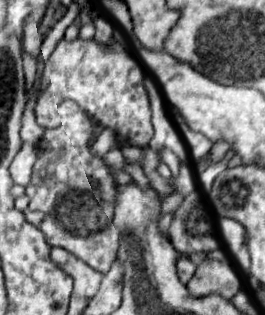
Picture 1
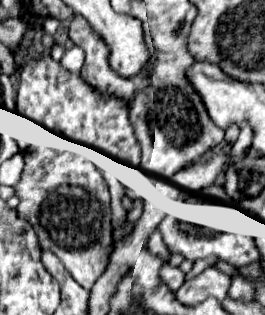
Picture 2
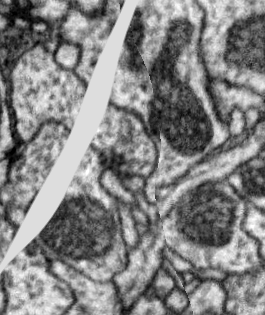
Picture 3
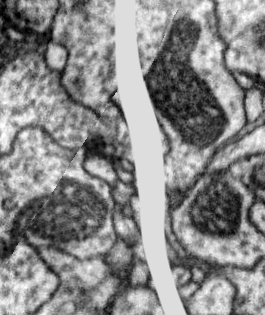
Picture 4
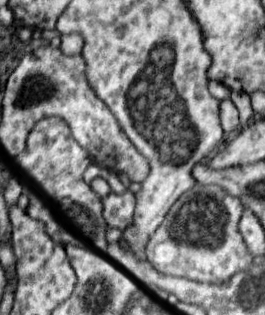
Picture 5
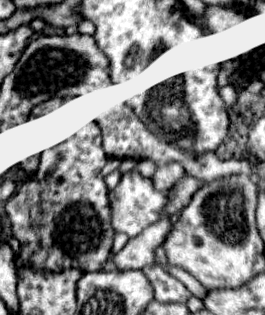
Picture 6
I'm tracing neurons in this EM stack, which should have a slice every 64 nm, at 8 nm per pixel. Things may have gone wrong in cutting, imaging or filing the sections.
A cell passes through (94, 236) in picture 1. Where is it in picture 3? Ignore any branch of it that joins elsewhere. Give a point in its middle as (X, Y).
(70, 213)

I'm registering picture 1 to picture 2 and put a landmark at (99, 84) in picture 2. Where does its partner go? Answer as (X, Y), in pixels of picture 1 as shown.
(110, 57)

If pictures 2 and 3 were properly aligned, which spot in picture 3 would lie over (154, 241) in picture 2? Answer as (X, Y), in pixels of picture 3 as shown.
(163, 265)

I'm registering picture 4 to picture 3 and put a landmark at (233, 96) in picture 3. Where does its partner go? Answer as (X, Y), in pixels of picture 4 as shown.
(249, 89)

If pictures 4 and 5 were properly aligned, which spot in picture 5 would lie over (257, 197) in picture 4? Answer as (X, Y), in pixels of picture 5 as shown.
(242, 213)

